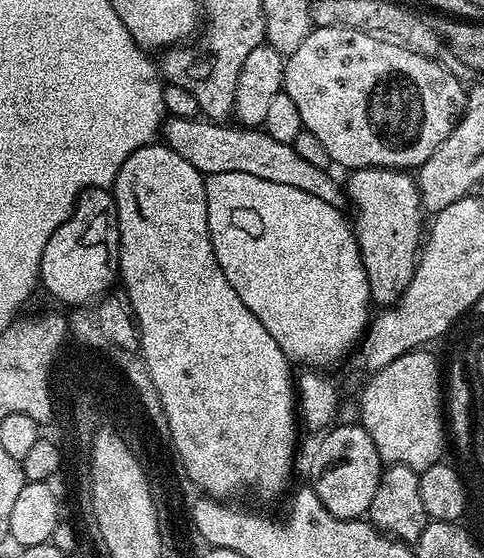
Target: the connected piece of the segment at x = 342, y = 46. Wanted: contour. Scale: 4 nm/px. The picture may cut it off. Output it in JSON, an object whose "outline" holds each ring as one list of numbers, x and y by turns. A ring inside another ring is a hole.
{"outline":[[314,27,304,37,304,42,291,55,285,56,284,73,282,74,282,90,296,104,296,110,300,112,300,121,308,133,316,133,316,138,328,149,328,157,331,164,346,167,345,169,357,169,359,167,393,167,395,169,417,169,440,149,440,145,452,133,457,126,459,118,465,108,468,98,464,90,463,80,458,79,452,73,448,73,446,67,440,66,436,60,424,57,420,53,409,51,407,47,401,47,395,43,377,35,369,35,360,29,348,29,347,27]]}

